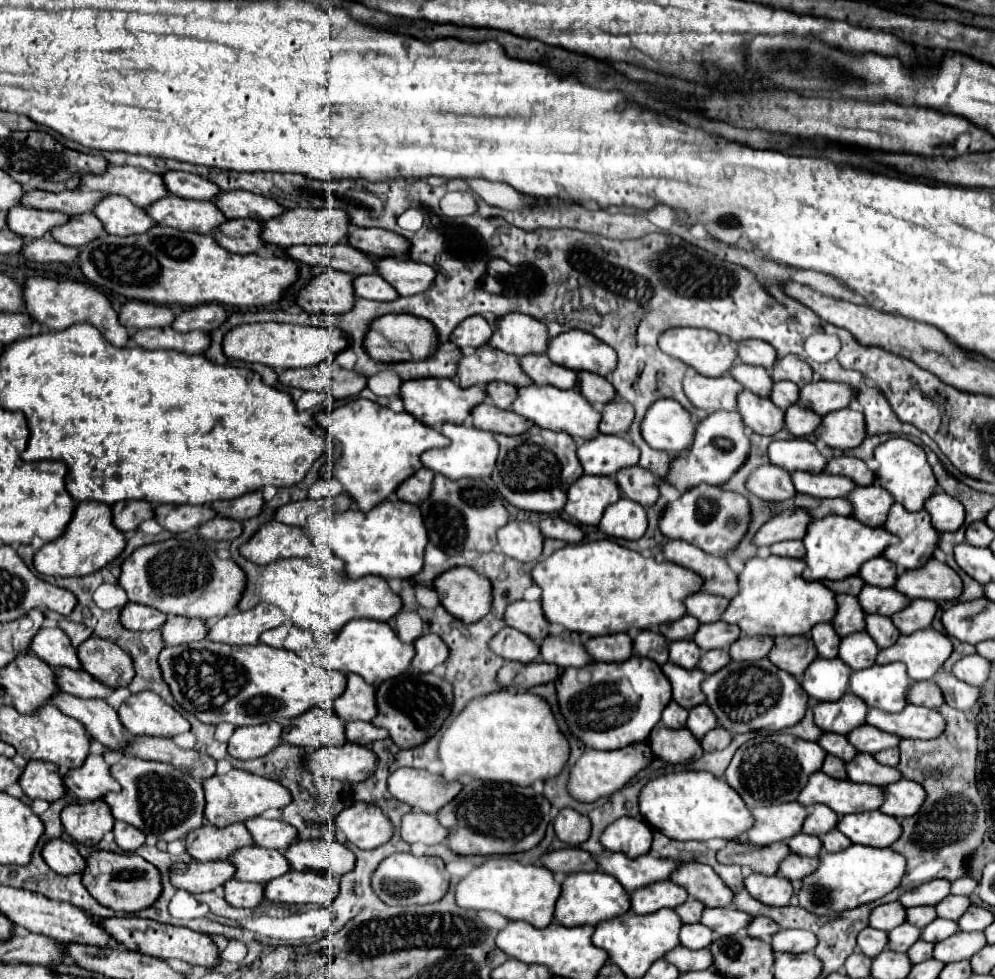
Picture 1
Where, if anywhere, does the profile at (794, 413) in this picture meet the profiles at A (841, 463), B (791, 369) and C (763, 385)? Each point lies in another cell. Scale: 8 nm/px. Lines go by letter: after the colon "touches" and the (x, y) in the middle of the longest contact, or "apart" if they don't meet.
A: apart
B: apart
C: apart

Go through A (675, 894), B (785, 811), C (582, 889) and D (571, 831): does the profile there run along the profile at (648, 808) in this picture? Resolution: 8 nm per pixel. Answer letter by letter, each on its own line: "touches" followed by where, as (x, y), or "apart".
A: apart
B: touches (753, 821)
C: apart
D: apart

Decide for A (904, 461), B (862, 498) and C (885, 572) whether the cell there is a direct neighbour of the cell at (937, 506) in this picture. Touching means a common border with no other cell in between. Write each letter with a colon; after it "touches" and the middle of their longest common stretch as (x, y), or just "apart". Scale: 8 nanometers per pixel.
A: touches (928, 496)
B: apart
C: apart

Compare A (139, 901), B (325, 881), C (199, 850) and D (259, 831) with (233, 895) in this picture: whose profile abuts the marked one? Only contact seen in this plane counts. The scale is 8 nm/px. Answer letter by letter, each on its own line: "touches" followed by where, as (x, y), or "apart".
A: apart
B: touches (262, 892)
C: apart
D: apart

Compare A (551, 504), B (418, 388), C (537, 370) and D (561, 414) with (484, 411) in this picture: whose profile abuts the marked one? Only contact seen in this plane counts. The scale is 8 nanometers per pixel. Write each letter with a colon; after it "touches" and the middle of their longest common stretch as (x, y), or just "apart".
A: touches (514, 434)
B: touches (474, 406)
C: apart
D: touches (522, 416)

